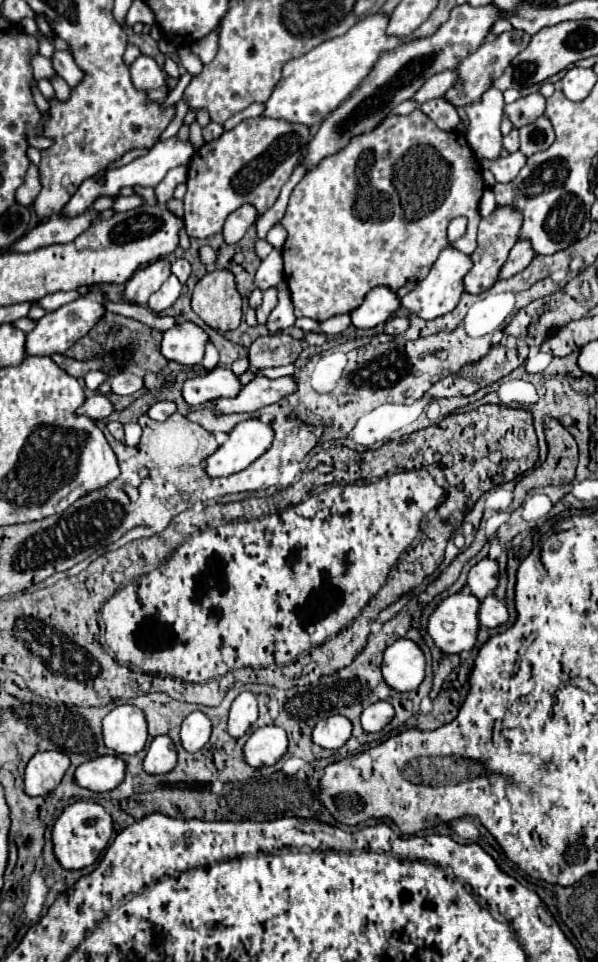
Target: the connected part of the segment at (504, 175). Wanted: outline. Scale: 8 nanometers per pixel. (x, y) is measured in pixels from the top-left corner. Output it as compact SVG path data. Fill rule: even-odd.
M513 152L507 158L497 158L497 160L481 160L483 168L491 170L497 182L511 182L519 170L525 166L527 156L523 152Z

